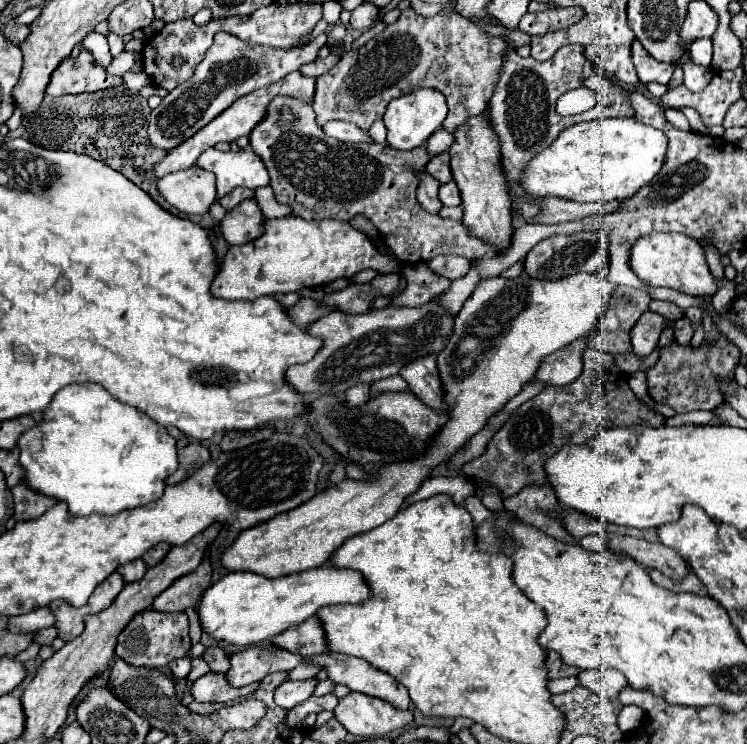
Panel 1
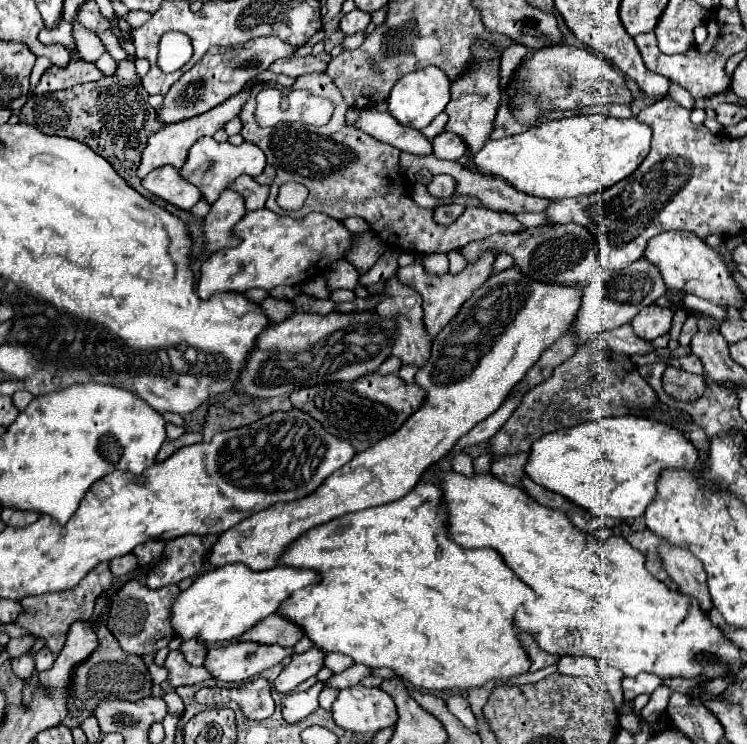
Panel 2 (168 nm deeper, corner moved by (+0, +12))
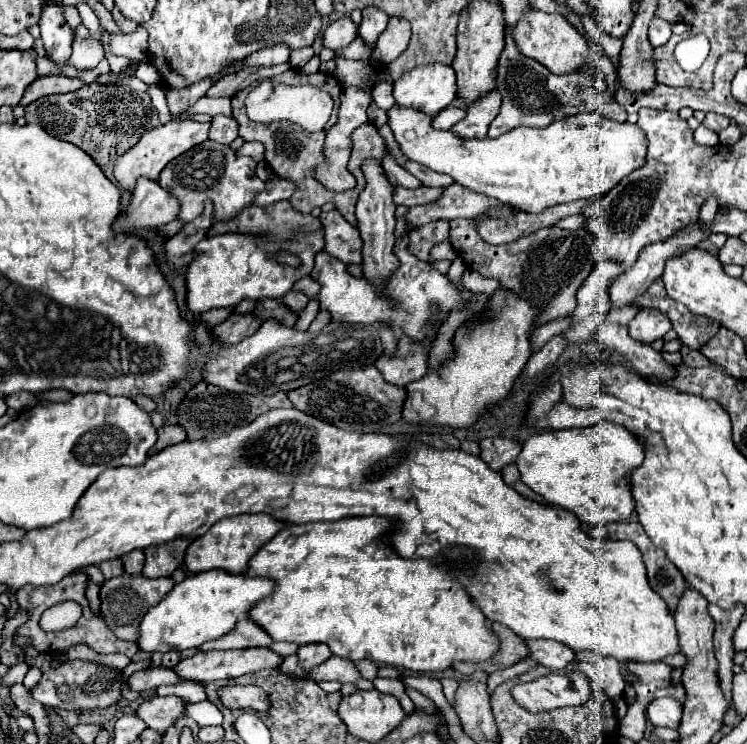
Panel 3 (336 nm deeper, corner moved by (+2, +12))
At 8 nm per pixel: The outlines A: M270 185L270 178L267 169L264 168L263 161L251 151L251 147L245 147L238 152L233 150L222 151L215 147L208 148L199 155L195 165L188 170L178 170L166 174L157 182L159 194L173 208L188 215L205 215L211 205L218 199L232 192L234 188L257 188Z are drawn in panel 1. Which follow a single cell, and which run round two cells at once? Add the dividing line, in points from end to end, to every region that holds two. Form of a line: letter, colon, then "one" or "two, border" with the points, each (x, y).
A: two, border (195, 166), (208, 170), (214, 176), (217, 199)

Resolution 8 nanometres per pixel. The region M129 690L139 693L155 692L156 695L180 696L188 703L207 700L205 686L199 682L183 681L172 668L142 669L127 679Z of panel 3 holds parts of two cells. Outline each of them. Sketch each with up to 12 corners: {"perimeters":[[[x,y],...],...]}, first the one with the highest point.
{"perimeters":[[[172,668],[142,669],[127,679],[129,690],[150,693],[183,682]],[[183,681],[162,685],[156,695],[180,696],[188,703],[207,700],[205,686]]]}

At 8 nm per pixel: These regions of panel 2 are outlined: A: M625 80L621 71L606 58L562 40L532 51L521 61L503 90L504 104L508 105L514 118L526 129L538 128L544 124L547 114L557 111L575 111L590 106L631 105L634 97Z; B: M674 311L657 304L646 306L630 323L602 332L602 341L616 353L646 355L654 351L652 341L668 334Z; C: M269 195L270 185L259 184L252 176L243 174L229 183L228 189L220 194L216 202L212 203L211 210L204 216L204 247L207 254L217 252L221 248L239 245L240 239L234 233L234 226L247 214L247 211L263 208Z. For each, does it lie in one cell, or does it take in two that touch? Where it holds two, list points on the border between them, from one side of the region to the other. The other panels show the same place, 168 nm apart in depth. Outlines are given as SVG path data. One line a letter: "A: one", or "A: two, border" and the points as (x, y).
A: one
B: two, border (630, 323), (632, 330), (637, 335), (651, 343)
C: two, border (227, 189), (236, 191), (243, 198), (243, 203), (247, 210)

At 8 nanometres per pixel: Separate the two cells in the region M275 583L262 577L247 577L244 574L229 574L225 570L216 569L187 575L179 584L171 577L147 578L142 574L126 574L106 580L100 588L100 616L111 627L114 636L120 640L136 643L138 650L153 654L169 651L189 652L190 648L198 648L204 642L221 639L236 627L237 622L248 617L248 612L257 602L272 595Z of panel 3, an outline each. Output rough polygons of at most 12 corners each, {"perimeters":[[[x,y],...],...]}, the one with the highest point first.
{"perimeters":[[[187,575],[143,616],[147,654],[221,639],[270,579]],[[126,574],[100,588],[100,616],[136,643],[139,623],[175,587]]]}

